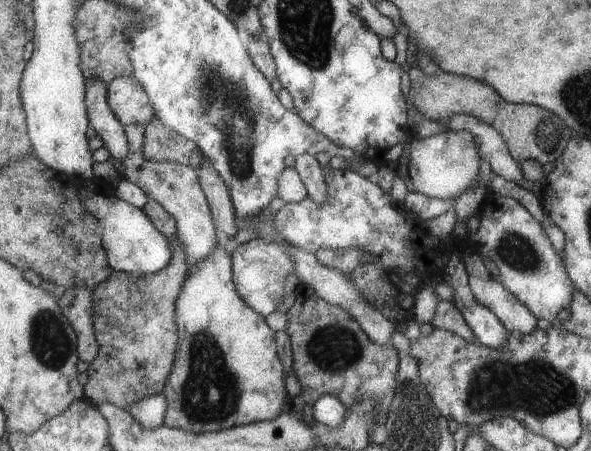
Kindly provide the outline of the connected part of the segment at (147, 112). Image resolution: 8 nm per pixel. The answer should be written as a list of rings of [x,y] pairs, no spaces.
[[[119,77],[109,84],[108,99],[116,117],[124,124],[143,124],[146,126],[153,118],[153,106],[149,96],[132,77]]]

